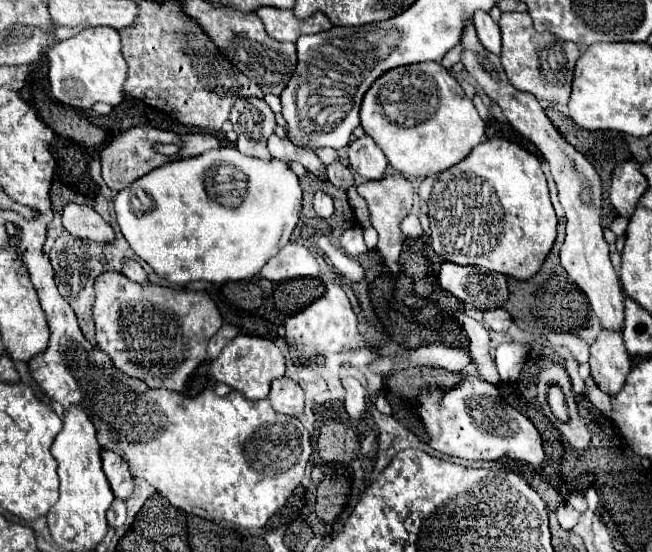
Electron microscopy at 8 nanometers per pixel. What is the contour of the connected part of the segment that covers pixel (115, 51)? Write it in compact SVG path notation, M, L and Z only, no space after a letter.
M85 28L77 36L55 44L49 52L51 94L73 108L91 108L95 102L117 106L123 102L127 62L121 54L121 38L115 28Z

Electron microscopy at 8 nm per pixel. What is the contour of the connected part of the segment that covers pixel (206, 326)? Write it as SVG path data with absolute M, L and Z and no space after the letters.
M105 272L95 280L93 318L97 328L97 346L109 354L115 368L131 378L143 380L149 388L167 388L182 392L187 381L201 362L207 358L205 348L209 338L221 328L221 314L207 292L185 292L159 284L137 284L121 272Z

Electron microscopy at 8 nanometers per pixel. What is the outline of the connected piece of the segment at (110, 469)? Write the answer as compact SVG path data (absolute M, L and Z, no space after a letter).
M103 450L101 460L103 460L103 472L109 480L109 486L115 494L115 498L127 500L133 494L133 478L129 474L127 462L111 450Z

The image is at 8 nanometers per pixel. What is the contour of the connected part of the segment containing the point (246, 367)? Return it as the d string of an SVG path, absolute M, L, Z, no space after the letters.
M239 334L211 362L211 376L217 382L223 382L223 384L231 386L233 390L241 392L249 400L261 400L261 398L267 398L271 380L285 376L285 368L287 368L285 356L271 340L259 338L259 336L249 336L249 334Z

